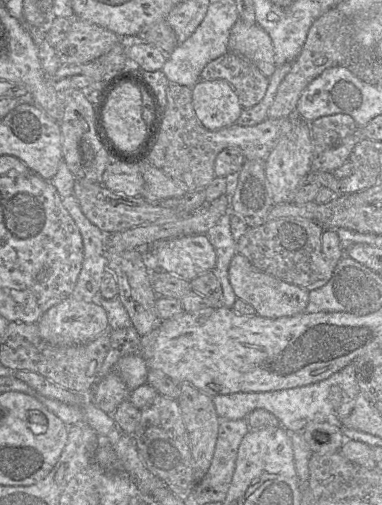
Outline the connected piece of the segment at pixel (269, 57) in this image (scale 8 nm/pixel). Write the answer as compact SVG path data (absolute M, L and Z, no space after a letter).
M239 18L230 31L228 50L251 61L268 78L276 69L272 40L269 34L258 24L247 24Z

